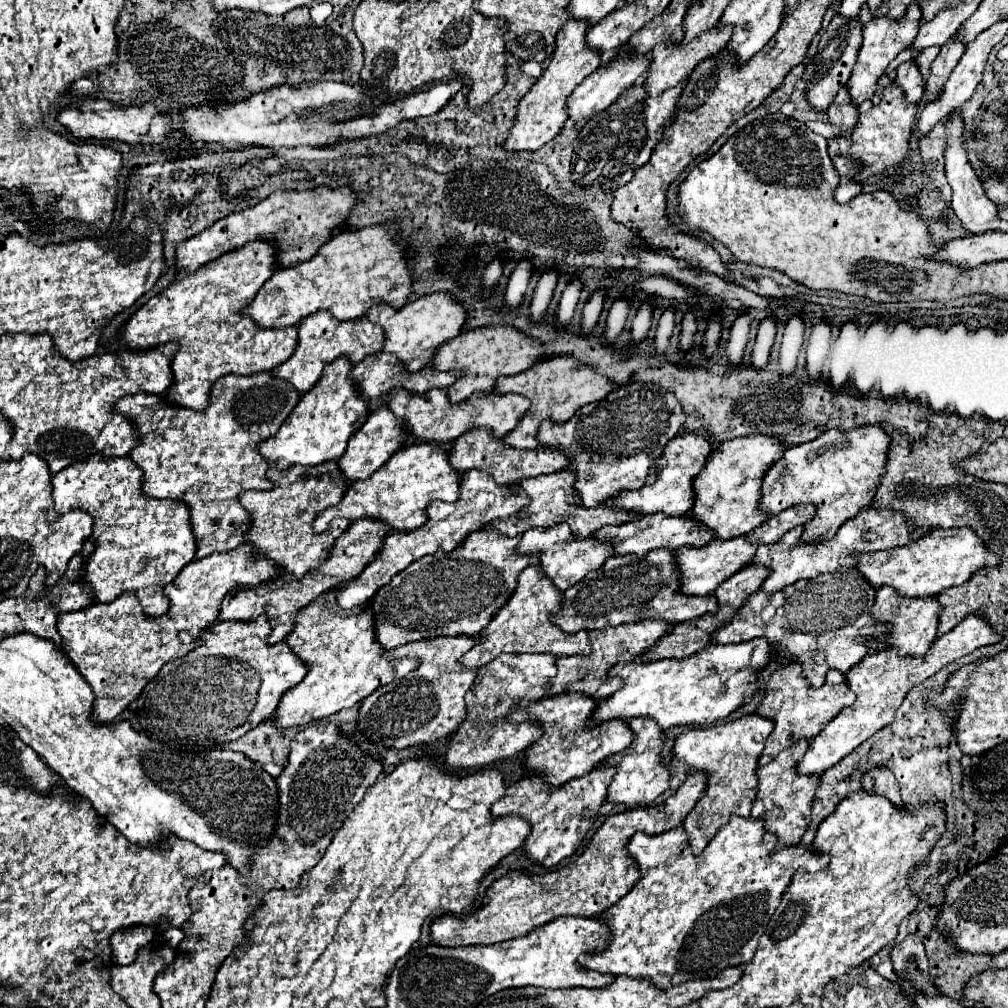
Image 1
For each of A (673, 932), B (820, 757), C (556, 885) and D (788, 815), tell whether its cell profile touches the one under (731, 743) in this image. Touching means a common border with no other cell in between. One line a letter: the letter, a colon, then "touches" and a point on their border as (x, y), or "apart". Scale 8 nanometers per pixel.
A: touches (712, 839)
B: apart
C: touches (699, 798)
D: touches (755, 790)

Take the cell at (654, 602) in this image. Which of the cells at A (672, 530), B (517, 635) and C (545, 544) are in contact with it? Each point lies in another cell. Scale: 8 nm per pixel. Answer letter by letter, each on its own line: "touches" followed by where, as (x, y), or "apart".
A: touches (644, 555)
B: touches (560, 626)
C: touches (588, 574)

